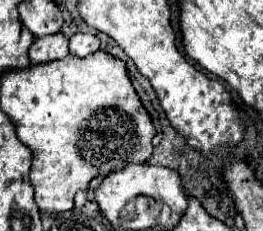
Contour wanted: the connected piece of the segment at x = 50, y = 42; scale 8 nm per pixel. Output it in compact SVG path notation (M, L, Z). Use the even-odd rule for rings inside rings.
M58 33L58 35L46 35L42 39L34 39L30 47L30 61L32 63L48 63L54 59L62 59L68 55L68 39Z

